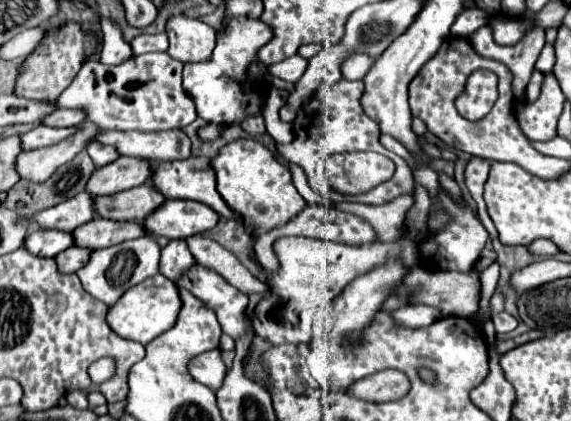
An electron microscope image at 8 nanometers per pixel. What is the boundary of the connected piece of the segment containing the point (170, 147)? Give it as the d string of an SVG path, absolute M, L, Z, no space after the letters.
M181 129L159 131L159 133L103 131L97 137L97 141L113 145L121 155L141 157L155 163L191 157L191 139Z

